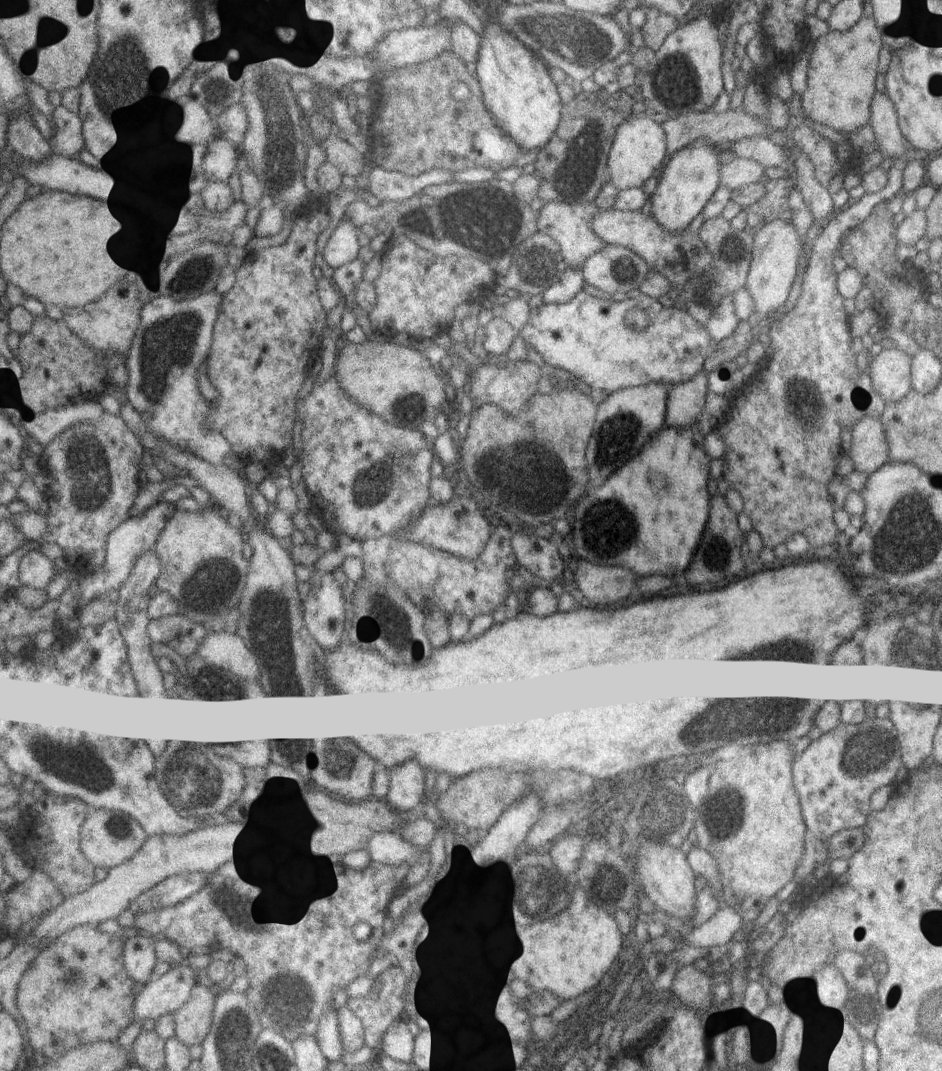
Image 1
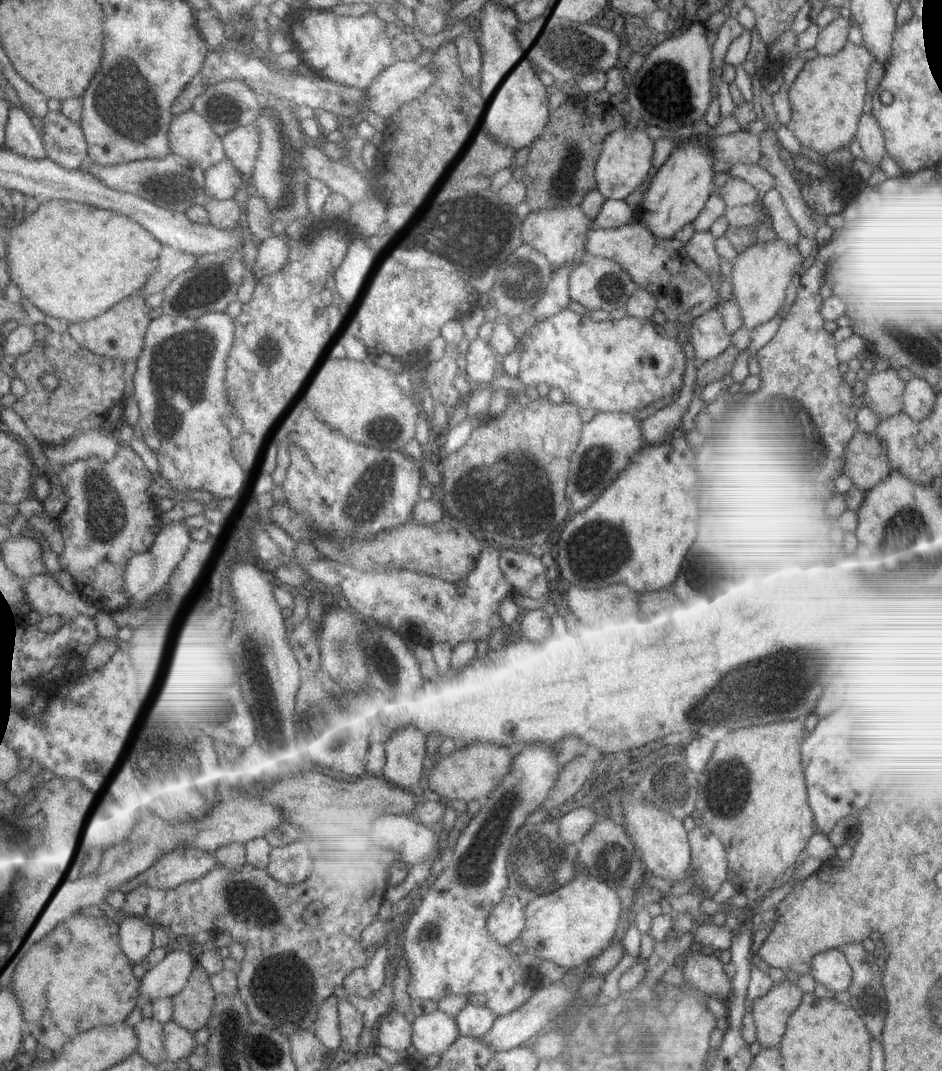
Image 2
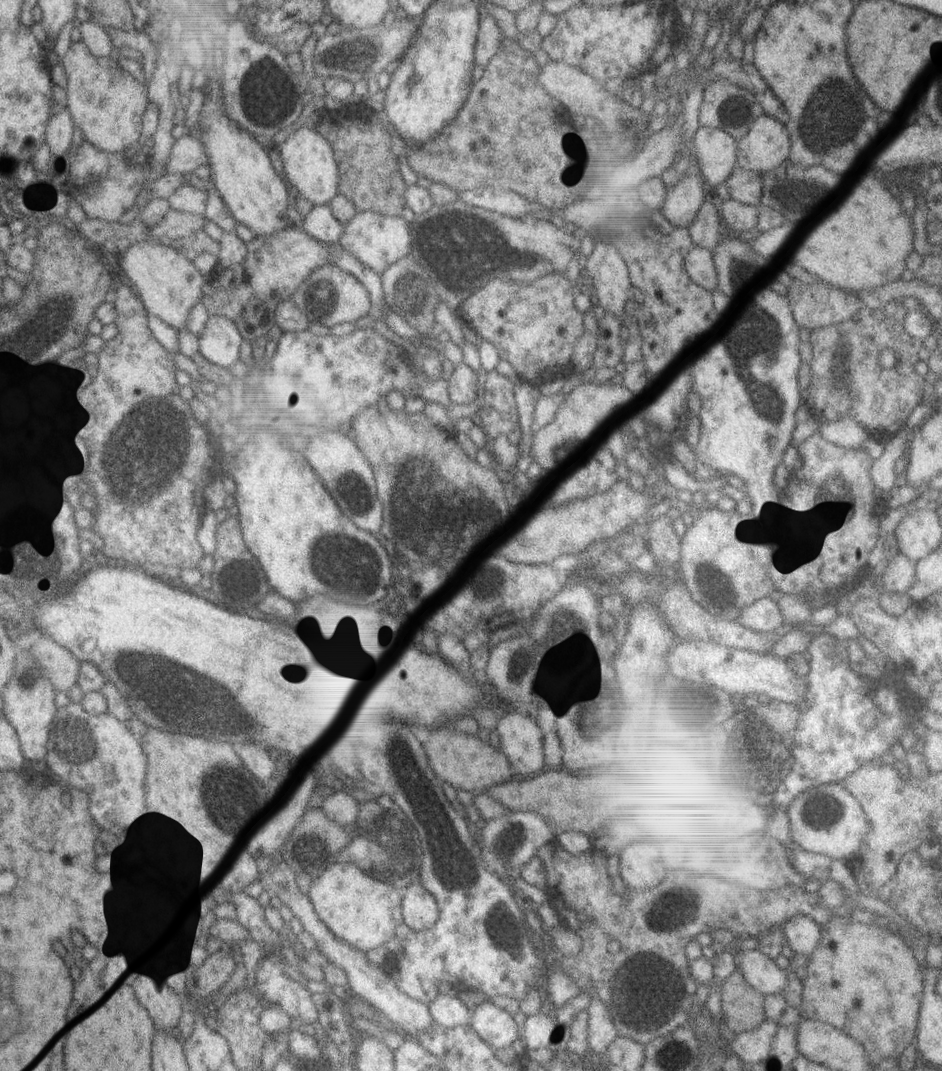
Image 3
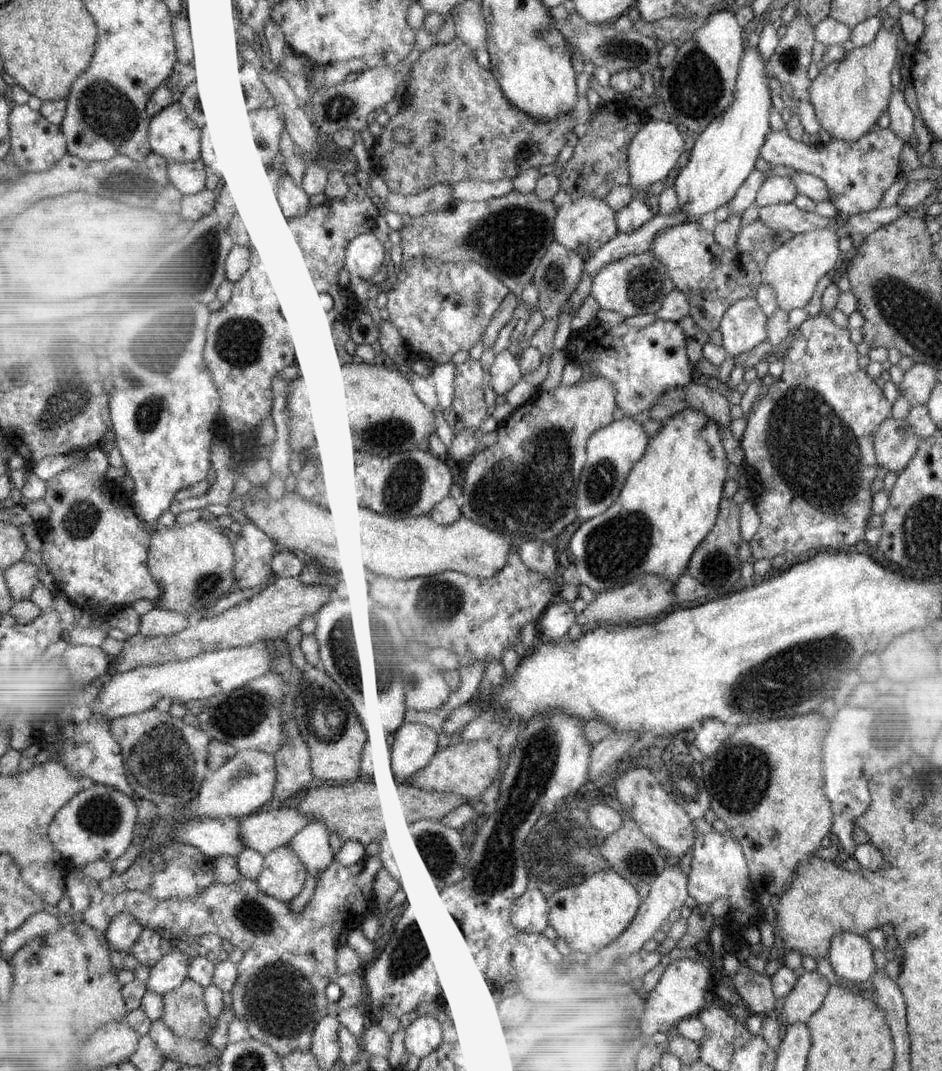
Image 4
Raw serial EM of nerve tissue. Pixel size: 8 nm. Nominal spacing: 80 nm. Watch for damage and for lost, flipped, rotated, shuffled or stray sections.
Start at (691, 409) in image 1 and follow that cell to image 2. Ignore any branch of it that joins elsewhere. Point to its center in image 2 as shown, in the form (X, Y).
(655, 428)

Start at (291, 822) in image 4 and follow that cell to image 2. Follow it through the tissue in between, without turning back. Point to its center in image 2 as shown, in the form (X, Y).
(238, 821)

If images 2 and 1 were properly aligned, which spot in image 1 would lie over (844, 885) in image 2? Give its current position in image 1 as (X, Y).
(840, 899)

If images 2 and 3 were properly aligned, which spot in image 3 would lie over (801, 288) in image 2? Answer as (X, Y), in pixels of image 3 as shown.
(131, 294)

